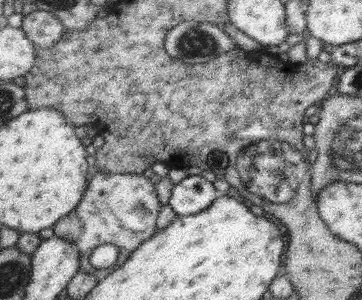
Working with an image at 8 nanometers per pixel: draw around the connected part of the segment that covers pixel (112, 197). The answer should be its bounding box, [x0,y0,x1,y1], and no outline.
[52,171,162,281]

